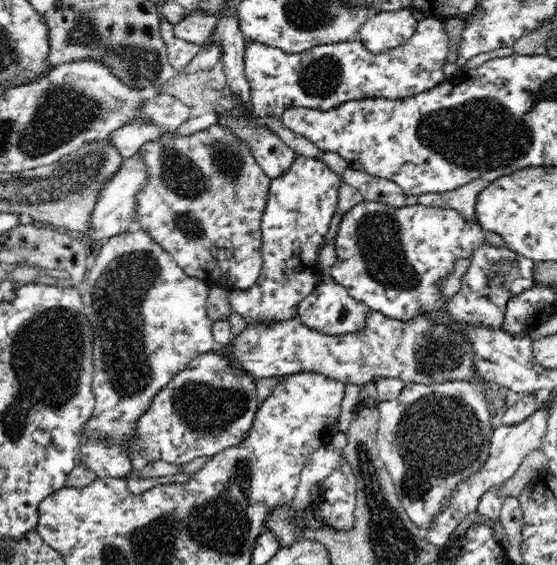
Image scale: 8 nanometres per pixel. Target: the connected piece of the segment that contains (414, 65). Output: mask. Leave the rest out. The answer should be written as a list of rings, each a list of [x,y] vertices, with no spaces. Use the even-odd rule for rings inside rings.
[[[428,18],[418,22],[417,30],[405,44],[391,50],[383,50],[379,54],[369,52],[361,41],[319,45],[300,53],[287,53],[274,46],[249,42],[243,54],[243,67],[249,82],[249,98],[253,105],[253,112],[259,118],[265,115],[281,118],[285,110],[293,107],[331,110],[349,100],[359,101],[365,98],[401,100],[401,98],[409,98],[425,90],[431,90],[433,86],[439,86],[446,80],[443,67],[447,66],[447,46],[449,46],[449,37],[444,29],[444,23]]]

